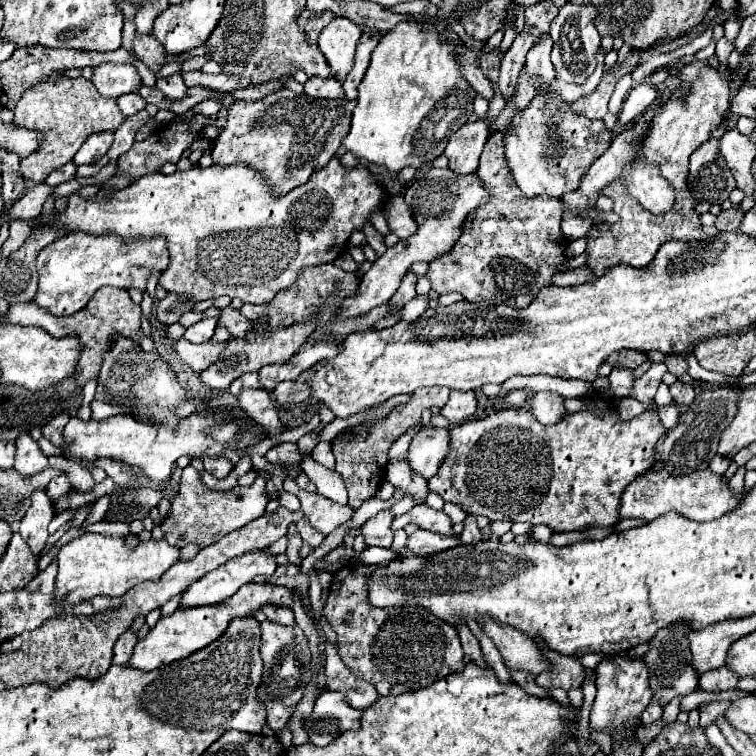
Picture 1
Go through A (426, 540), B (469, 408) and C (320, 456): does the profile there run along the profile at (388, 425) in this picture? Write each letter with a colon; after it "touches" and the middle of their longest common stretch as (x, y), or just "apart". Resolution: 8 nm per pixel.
A: apart
B: touches (447, 400)
C: touches (334, 456)

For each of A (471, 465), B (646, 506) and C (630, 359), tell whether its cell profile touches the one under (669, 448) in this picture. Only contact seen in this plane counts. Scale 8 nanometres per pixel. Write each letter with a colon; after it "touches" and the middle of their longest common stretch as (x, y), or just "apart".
A: touches (656, 445)
B: touches (685, 474)
C: apart

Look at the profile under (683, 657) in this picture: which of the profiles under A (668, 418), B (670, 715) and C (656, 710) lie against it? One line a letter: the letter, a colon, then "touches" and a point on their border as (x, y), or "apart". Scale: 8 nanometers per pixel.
A: apart
B: touches (673, 698)
C: touches (658, 701)

